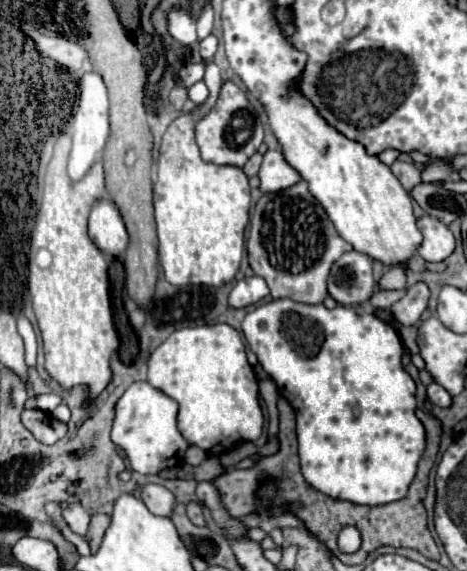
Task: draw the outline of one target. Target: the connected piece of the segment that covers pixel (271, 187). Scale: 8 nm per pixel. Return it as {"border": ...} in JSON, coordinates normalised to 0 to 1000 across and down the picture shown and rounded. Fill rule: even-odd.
{"border":[[[576,261],[563,271],[563,285],[555,296],[555,313],[559,313],[559,335],[563,338],[585,338],[623,327],[645,313],[645,306],[610,282],[610,271],[602,261]]]}

